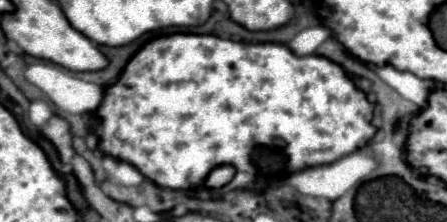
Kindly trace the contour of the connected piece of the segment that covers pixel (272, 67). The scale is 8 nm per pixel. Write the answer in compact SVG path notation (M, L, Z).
M175 33L175 35L160 35L157 39L149 41L147 45L141 47L141 51L127 63L123 75L119 77L119 81L111 87L105 89L105 97L103 103L97 109L97 117L101 119L101 125L97 129L97 135L101 137L101 151L107 155L113 155L121 161L127 161L131 165L135 165L147 179L151 179L153 183L161 185L161 187L171 187L171 189L191 189L201 185L207 175L219 167L219 165L233 165L237 169L237 175L233 177L233 181L229 183L229 191L235 189L253 189L253 191L263 191L265 185L261 185L261 181L257 179L257 169L253 169L253 163L249 161L249 153L253 151L253 145L273 145L273 143L281 143L283 141L283 153L288 159L288 171L303 171L307 167L317 167L317 165L329 165L361 147L365 147L373 135L375 135L375 125L373 121L373 111L375 105L367 99L367 95L357 89L357 85L353 83L353 79L345 73L345 69L337 63L333 63L327 57L321 55L305 55L305 57L297 57L287 45L281 43L237 43L231 39L221 39L215 35L191 35L191 33Z

